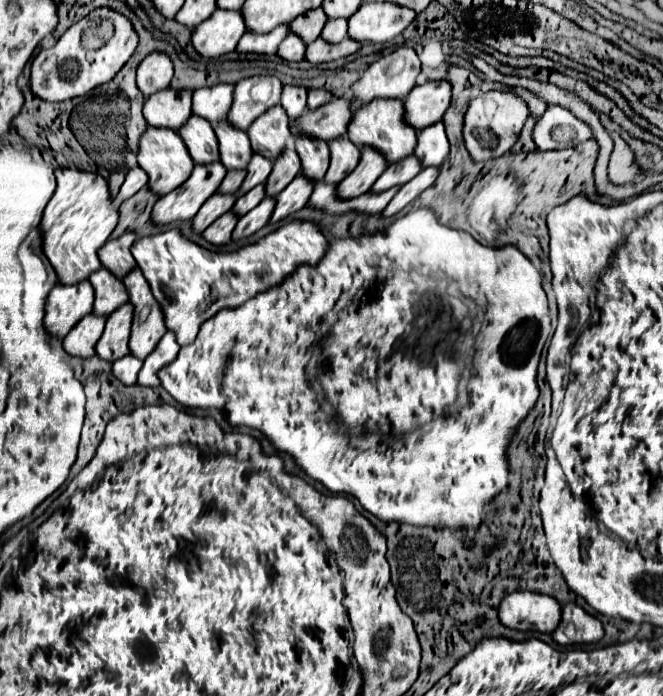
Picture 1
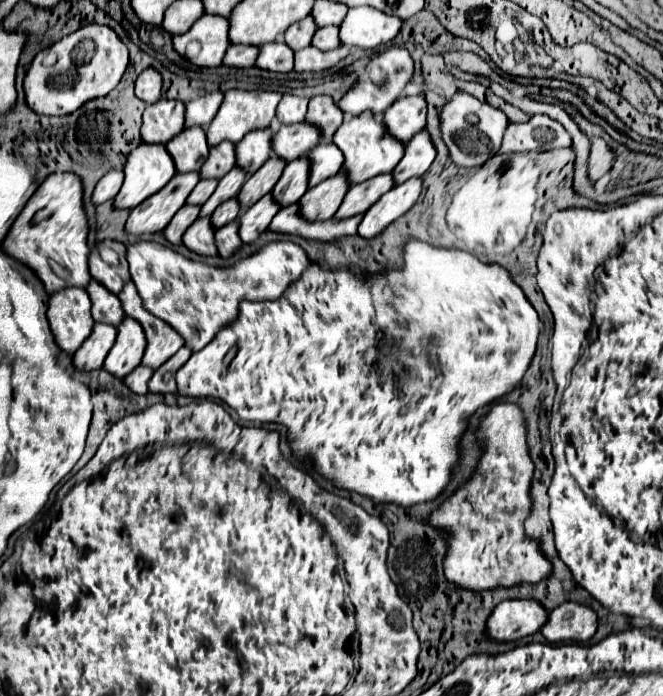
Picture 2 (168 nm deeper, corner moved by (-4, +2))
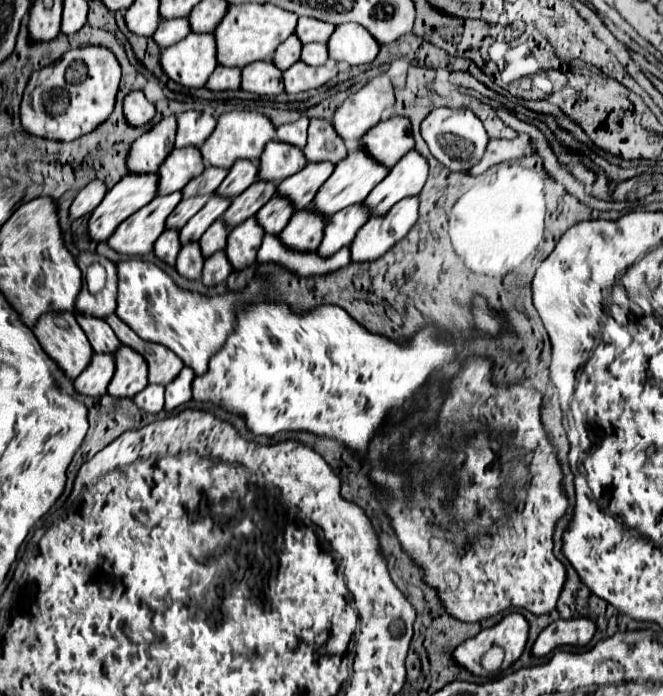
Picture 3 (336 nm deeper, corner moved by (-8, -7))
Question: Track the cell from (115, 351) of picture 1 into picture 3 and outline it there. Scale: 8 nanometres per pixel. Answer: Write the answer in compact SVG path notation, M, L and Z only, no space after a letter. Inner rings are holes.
M121 345L115 351L115 375L107 393L113 397L133 397L147 385L147 363L135 349Z

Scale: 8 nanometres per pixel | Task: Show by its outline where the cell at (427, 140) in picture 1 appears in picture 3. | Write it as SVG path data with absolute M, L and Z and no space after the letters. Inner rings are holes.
M409 151L395 167L391 167L391 175L371 191L365 199L371 215L385 215L391 205L401 201L407 195L421 193L425 181L429 177L429 161L419 151Z

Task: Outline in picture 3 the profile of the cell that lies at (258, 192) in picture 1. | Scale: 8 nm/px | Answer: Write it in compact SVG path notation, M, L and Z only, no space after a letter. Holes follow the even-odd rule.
M219 217L211 227L209 231L203 233L203 237L199 239L199 245L201 245L201 251L205 257L213 255L215 251L221 251L225 247L225 241L227 241L227 225L225 221Z

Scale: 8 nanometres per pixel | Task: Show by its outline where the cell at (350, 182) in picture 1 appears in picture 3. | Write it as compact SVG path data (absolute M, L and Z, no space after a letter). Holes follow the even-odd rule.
M313 207L301 209L291 217L291 223L279 233L281 241L297 251L315 251L321 245L327 217Z

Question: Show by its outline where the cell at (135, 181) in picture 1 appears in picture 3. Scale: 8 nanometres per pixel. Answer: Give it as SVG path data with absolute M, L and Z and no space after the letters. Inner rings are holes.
M91 181L75 197L75 201L71 205L71 219L79 219L79 217L83 217L87 213L93 213L93 209L103 201L105 193L107 193L107 187L105 187L103 181Z

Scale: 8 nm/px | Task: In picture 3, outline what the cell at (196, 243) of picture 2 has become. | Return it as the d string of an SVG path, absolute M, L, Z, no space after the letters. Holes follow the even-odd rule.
M191 241L181 247L179 257L177 257L177 265L175 265L181 275L185 275L187 279L199 279L203 265L205 265L205 257L199 249L199 243Z

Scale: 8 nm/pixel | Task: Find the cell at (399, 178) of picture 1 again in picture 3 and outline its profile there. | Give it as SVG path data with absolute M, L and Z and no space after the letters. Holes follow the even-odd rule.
M355 203L335 213L325 227L325 237L317 249L319 255L329 257L335 251L339 251L343 245L349 245L367 219L369 219L369 213L367 213L367 205L363 203Z

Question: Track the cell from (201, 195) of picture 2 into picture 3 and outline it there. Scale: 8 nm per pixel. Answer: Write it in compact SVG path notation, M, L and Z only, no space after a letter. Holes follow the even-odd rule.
M197 195L197 197L189 197L189 199L183 199L175 211L169 215L167 219L167 229L181 229L205 203L207 203L209 195Z

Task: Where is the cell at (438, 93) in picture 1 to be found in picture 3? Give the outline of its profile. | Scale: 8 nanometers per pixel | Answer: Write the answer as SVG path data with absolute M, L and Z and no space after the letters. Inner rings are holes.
M395 115L387 121L377 123L363 139L363 147L367 153L379 163L387 163L387 167L393 167L405 153L415 149L415 139L409 133L411 121L407 117Z

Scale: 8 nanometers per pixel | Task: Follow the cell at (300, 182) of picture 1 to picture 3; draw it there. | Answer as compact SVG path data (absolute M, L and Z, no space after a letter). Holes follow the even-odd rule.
M255 217L243 221L229 233L225 253L227 253L233 269L245 269L257 259L257 251L261 247L263 235L265 235L265 231L263 231L263 227L259 227Z

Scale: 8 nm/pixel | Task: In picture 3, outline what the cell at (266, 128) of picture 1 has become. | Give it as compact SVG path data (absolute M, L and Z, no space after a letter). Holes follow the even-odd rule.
M237 159L233 163L233 167L229 169L229 175L225 177L225 181L219 185L217 195L231 195L237 197L241 195L251 183L255 183L259 177L259 167L249 161L249 159Z

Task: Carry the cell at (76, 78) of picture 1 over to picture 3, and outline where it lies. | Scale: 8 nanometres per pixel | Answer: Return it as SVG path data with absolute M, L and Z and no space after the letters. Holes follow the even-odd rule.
M87 45L75 51L67 51L63 59L57 59L55 63L31 75L21 101L21 123L27 133L37 137L57 139L57 141L79 139L81 135L93 131L99 123L103 123L111 115L119 81L121 81L121 65L111 49L99 45ZM73 61L85 61L89 69L87 79L77 85L67 83L65 79L65 69Z

